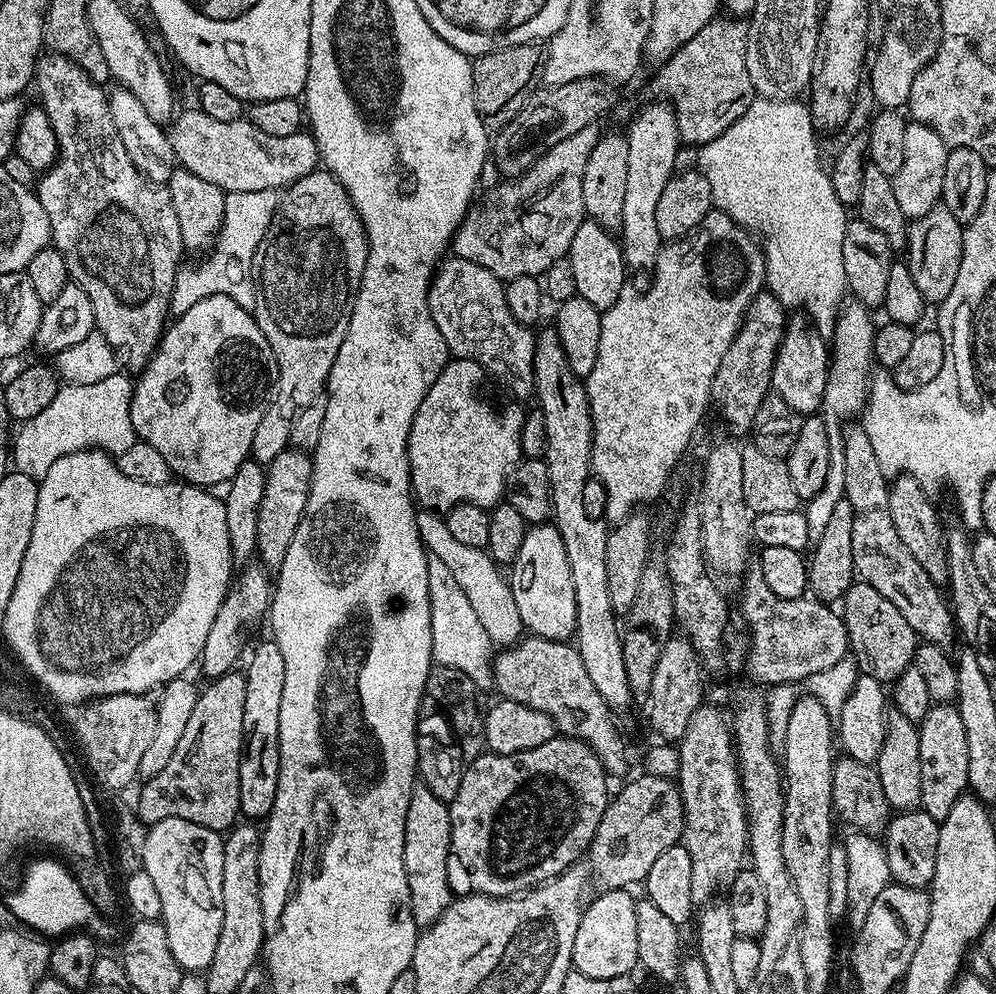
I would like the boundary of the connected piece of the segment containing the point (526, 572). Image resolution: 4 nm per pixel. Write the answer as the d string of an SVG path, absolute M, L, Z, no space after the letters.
M545 522L529 527L518 549L518 558L510 565L510 583L518 614L531 635L567 641L575 633L574 581L570 575L570 561L566 559L566 545L555 523Z

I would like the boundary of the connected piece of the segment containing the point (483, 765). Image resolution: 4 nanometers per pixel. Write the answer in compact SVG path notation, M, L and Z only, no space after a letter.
M554 738L534 750L522 750L505 756L488 750L477 760L471 761L462 774L462 786L458 786L458 794L454 794L454 798L448 804L450 826L452 827L450 830L451 855L454 857L455 863L457 860L468 871L468 880L472 883L471 891L482 896L519 896L521 892L526 892L529 888L535 888L538 884L553 880L555 876L565 872L570 865L577 863L589 851L589 844L595 837L603 812L610 801L608 784L604 779L606 779L604 766L592 752L592 749L581 740L571 738Z

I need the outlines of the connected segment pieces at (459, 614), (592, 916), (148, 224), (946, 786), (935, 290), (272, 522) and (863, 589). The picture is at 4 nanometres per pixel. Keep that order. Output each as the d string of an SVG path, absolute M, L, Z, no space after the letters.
M437 556L428 557L428 601L430 602L430 638L432 639L432 658L441 668L462 670L466 678L474 678L474 682L482 690L493 687L492 661L494 645L491 638L478 622L478 614L474 614L474 606L470 606L470 598L462 594L462 586L458 586L454 574L446 562Z
M623 888L610 890L609 892L601 892L596 896L597 900L589 899L587 901L582 918L578 922L578 934L574 934L574 950L572 951L572 967L575 971L586 974L586 978L618 978L619 976L627 976L633 970L632 967L637 967L640 955L638 954L638 914L636 913L635 895L631 896L631 891Z
M55 54L41 55L36 61L36 75L34 77L34 89L40 95L38 100L39 107L50 118L50 126L56 135L56 147L58 149L58 159L47 172L39 177L34 191L39 198L42 209L46 212L49 219L50 230L52 231L51 243L66 258L66 270L68 271L71 283L82 286L94 306L96 315L96 328L106 338L106 342L112 347L112 352L116 356L116 363L121 369L127 370L132 374L139 374L144 371L144 367L151 360L156 347L160 345L160 338L166 331L166 319L164 315L169 315L170 305L172 302L172 291L176 285L176 278L181 271L180 255L185 255L186 249L182 242L182 232L178 230L178 214L174 214L174 202L168 192L167 187L159 184L153 184L147 180L134 166L130 160L126 147L122 146L122 141L118 138L117 127L114 126L114 118L110 114L108 97L105 89L99 84L95 84L92 79L80 69L77 64L73 63L68 56L57 56Z
M933 703L927 714L918 722L920 733L918 734L918 755L922 758L922 798L920 808L930 818L942 821L946 814L950 814L954 802L969 791L968 775L970 769L966 767L970 758L966 754L966 726L962 726L962 714L958 714L955 703L937 704Z
M937 206L926 214L911 221L906 245L906 263L914 282L918 286L918 294L929 305L938 306L954 290L954 282L958 278L958 266L962 266L962 242L965 225L950 209Z
M289 446L266 466L266 490L262 493L262 506L258 506L258 542L255 555L269 573L279 573L282 562L286 562L286 550L294 542L294 530L304 517L312 485L312 457L305 449Z
M853 582L844 595L842 615L848 631L848 646L861 673L881 682L895 682L907 668L912 667L918 643L914 626L910 626L910 622L902 618L898 606L894 606L894 602L887 598L882 598L882 594L874 590L874 586Z

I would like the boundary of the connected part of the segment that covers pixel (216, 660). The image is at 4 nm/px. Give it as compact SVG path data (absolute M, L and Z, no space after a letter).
M244 566L239 569L233 579L228 593L224 595L222 606L218 606L218 614L214 614L214 626L210 626L210 634L206 634L206 646L202 646L198 668L208 675L209 681L217 680L227 672L233 671L240 660L240 651L244 648L244 639L260 624L260 619L267 617L272 603L274 591L273 581L263 567Z

